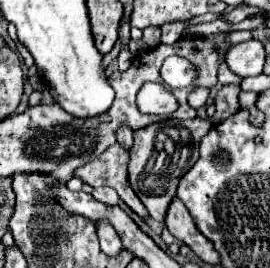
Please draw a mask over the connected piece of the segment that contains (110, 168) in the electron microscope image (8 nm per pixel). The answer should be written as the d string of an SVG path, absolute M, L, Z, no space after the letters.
M116 142L98 158L76 168L74 176L80 178L84 184L90 184L92 188L98 188L98 186L114 188L118 192L120 200L126 202L126 206L132 212L136 212L140 218L146 220L150 214L128 184L128 170L126 170L128 168L128 156L130 156L130 150Z

